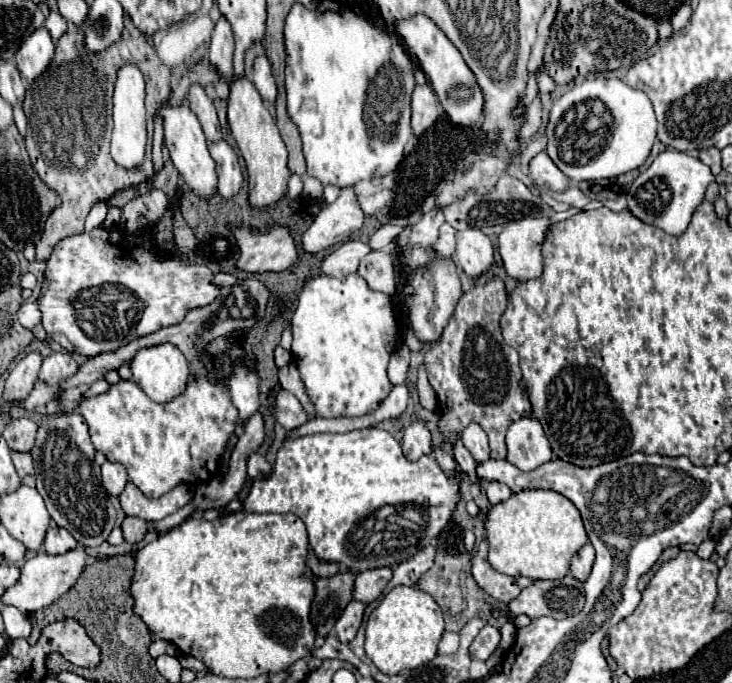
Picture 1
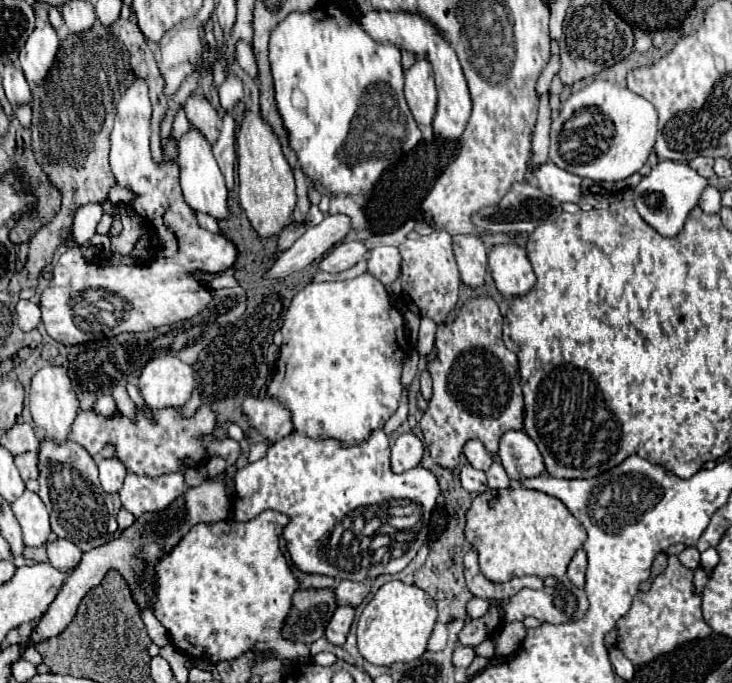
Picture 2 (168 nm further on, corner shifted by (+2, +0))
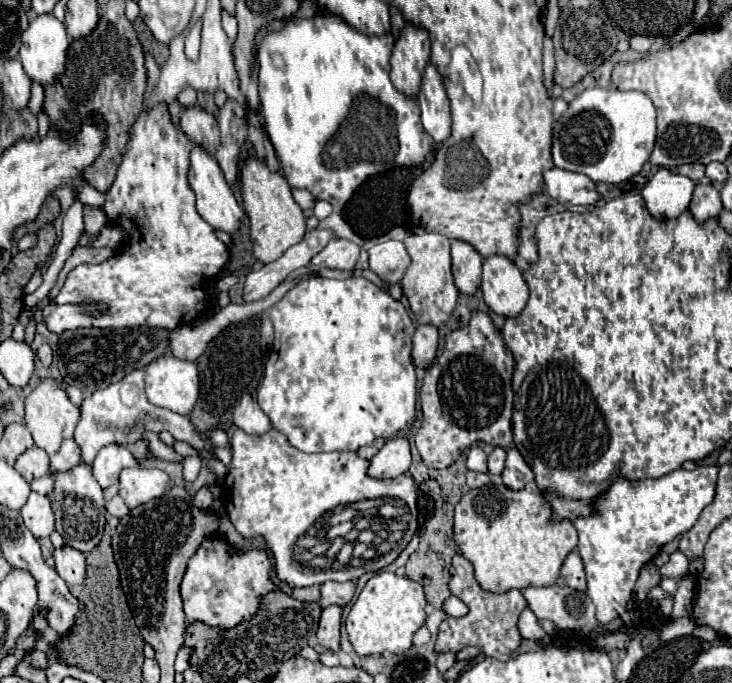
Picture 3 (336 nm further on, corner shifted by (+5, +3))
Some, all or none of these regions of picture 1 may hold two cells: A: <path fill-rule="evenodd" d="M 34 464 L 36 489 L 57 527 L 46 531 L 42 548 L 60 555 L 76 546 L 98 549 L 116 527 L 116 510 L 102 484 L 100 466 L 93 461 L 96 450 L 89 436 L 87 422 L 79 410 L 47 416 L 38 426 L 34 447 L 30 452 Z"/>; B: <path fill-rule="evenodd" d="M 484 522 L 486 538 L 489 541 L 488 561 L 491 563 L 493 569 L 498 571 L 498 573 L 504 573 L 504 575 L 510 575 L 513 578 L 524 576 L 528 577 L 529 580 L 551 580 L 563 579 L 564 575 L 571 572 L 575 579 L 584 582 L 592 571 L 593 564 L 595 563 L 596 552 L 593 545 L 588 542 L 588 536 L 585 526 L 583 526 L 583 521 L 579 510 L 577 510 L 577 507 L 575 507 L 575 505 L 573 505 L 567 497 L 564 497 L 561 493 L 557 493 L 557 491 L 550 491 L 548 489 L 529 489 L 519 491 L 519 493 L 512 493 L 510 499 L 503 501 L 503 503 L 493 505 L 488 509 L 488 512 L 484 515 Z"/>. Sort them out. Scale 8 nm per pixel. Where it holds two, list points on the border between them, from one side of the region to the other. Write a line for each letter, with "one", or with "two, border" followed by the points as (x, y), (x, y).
A: two, border (57, 526), (65, 528), (78, 545)
B: two, border (587, 541), (571, 557), (569, 561), (570, 571)

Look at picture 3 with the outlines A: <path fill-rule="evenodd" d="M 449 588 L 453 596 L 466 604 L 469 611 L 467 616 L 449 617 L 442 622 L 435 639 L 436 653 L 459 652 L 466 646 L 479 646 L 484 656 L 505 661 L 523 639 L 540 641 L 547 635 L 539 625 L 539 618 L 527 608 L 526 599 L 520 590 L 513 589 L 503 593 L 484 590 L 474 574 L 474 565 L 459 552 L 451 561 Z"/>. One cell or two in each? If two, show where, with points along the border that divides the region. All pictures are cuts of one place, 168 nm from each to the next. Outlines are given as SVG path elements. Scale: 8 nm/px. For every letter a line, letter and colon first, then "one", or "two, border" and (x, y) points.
A: two, border (526, 606), (519, 613), (516, 623), (517, 632), (523, 638)

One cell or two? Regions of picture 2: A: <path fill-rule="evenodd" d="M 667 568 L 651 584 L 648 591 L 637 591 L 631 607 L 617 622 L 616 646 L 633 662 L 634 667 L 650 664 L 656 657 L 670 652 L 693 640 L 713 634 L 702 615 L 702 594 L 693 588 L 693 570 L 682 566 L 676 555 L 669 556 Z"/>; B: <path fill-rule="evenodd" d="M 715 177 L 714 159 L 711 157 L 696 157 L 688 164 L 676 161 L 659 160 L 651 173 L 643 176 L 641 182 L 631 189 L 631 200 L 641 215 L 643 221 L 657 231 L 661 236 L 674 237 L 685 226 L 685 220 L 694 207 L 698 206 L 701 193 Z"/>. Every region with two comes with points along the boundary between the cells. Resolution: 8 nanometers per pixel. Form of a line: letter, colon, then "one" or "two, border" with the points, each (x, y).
A: one
B: two, border (688, 163), (699, 174), (710, 179)

